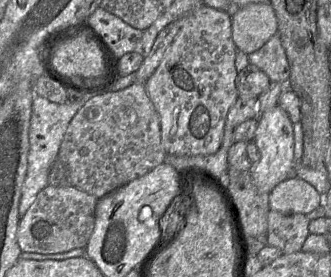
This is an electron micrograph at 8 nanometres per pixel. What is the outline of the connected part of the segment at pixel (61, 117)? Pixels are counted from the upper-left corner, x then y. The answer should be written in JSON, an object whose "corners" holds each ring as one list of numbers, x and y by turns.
{"corners":[[95,86,79,90,83,96,76,102,67,100,64,104,50,102,44,97,35,96,32,104,32,113,29,127,29,152,27,158,27,172,23,183,19,203,19,218,21,218,34,202,35,198,46,186,49,185,49,172,58,156,59,148,69,123,79,109,95,94,103,93,102,86]]}

